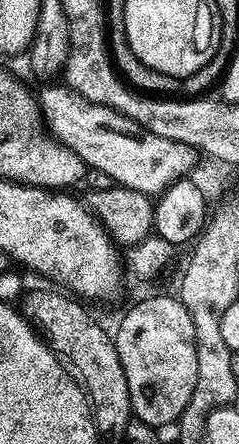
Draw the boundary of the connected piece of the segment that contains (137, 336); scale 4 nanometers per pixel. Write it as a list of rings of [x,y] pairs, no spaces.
[[[151,296],[143,298],[136,306],[127,310],[127,315],[113,330],[117,356],[121,360],[121,368],[125,372],[125,384],[129,384],[129,400],[131,413],[138,421],[156,428],[178,423],[185,412],[185,404],[189,404],[189,396],[193,396],[193,388],[197,388],[197,344],[193,332],[193,316],[181,304],[178,297]]]

